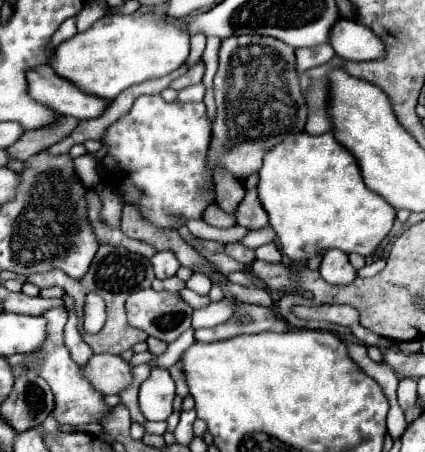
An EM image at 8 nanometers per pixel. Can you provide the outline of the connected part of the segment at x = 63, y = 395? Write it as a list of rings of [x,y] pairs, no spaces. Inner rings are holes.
[[[55,307],[51,311],[45,311],[43,317],[49,321],[49,341],[41,347],[45,351],[43,363],[41,367],[37,367],[35,371],[49,383],[53,395],[55,395],[55,419],[63,425],[63,423],[71,423],[71,425],[87,425],[87,423],[101,423],[111,411],[113,407],[105,403],[103,393],[99,393],[89,379],[83,375],[83,365],[75,363],[71,359],[71,353],[65,345],[65,335],[63,335],[63,327],[67,323],[67,311],[65,307]]]

